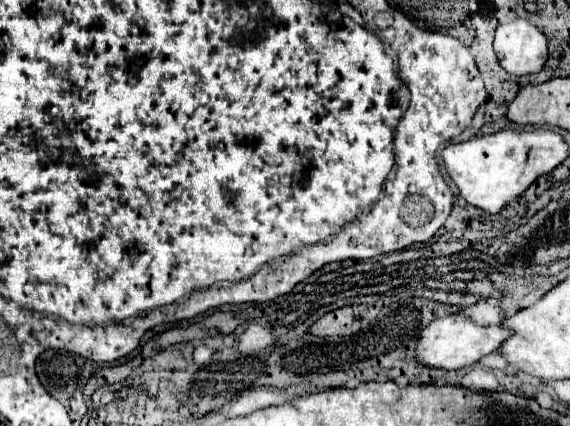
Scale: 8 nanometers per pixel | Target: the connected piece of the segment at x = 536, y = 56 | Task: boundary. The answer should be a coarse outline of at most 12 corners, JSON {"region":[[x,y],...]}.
{"region":[[526,19],[496,29],[494,51],[512,75],[538,73],[546,37]]}

